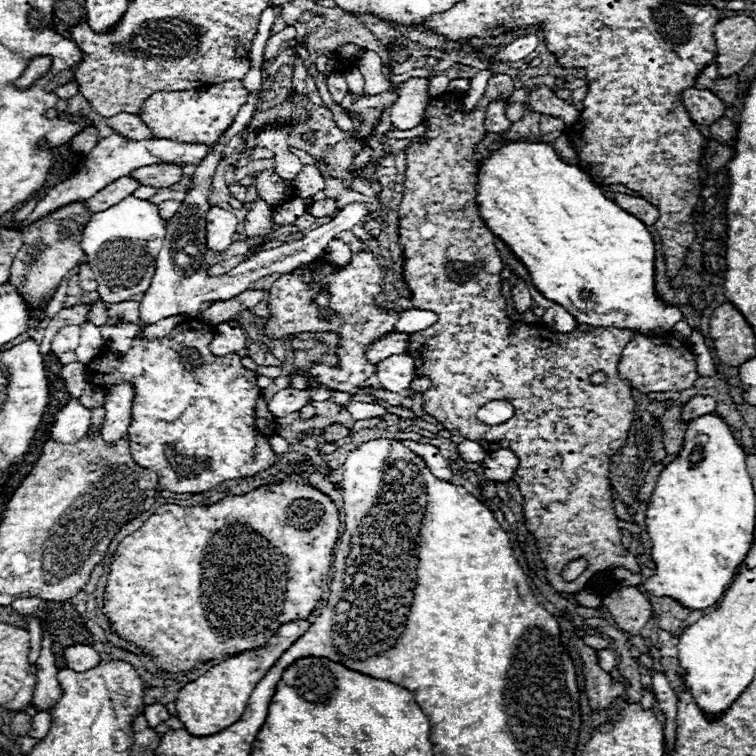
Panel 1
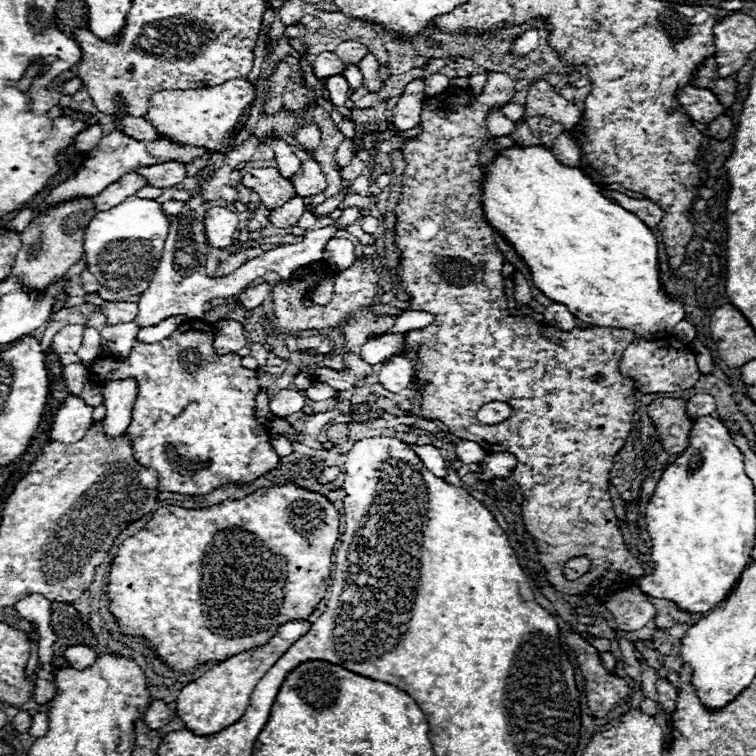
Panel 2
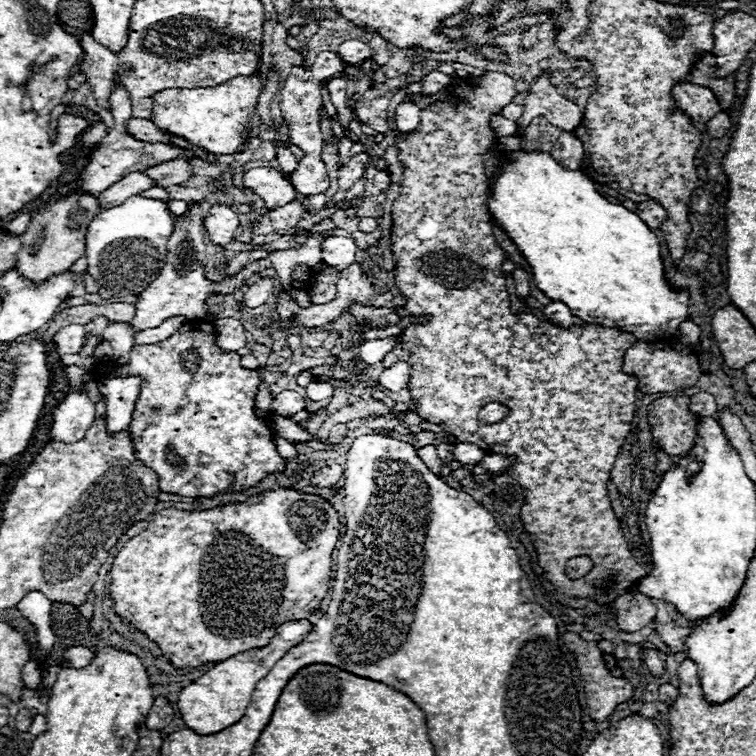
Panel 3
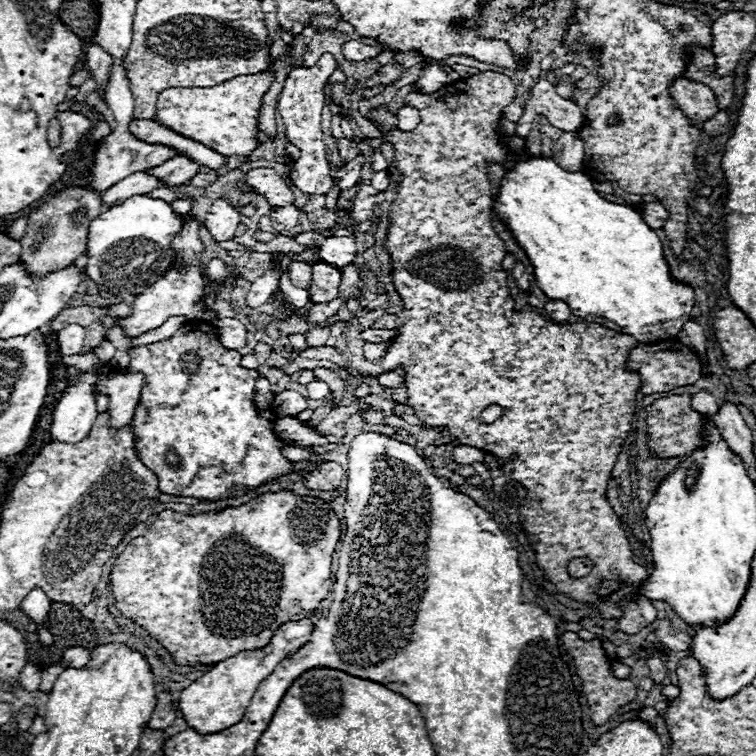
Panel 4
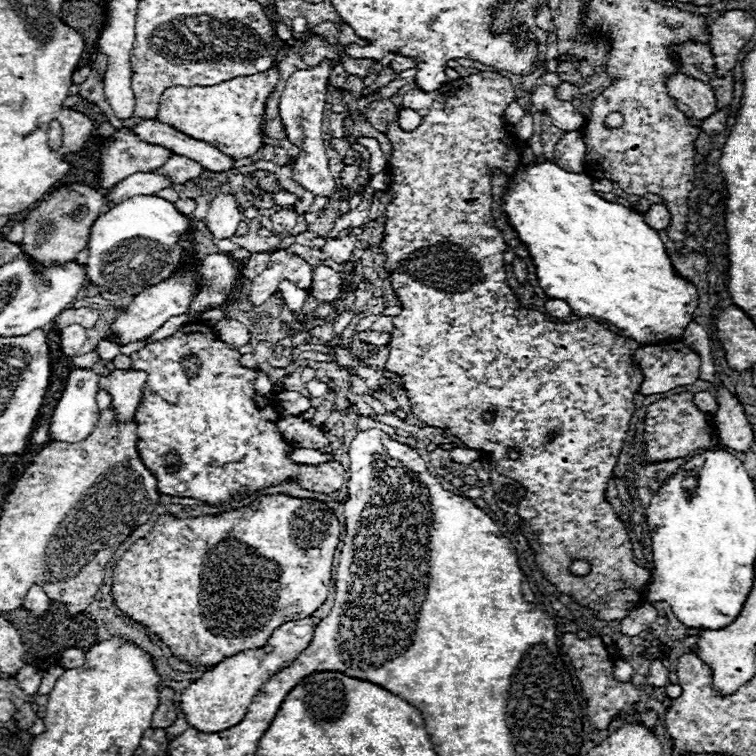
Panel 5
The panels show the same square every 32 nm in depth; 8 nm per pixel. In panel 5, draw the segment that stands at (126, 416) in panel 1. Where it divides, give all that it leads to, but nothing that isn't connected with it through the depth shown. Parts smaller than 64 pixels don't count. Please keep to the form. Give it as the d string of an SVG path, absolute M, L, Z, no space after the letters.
M114 370L108 378L100 378L100 390L112 396L112 410L116 422L130 422L142 398L142 388L146 384L146 372L140 370Z

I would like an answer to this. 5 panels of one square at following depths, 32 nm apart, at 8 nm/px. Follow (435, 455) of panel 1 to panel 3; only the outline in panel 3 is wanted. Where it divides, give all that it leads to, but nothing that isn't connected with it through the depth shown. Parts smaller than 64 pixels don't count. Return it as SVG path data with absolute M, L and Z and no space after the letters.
M427 445L417 449L417 454L434 474L436 474L437 476L442 476L442 462L438 457L437 449L434 445Z

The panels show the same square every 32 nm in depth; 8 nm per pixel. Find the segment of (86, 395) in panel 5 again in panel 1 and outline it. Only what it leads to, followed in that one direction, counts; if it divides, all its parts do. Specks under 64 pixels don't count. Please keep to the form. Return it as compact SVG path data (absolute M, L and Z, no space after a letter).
M68 400L68 404L56 414L52 426L52 440L60 444L74 444L86 436L90 428L90 410L78 400Z

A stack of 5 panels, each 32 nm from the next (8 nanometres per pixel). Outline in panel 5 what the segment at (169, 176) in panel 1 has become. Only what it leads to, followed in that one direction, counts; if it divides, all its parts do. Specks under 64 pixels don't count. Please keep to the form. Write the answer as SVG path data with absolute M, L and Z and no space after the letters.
M174 154L164 166L156 168L154 172L160 172L162 176L172 176L172 184L182 184L186 180L192 180L192 178L200 176L202 170L204 168L198 162L194 162L194 160L186 158L186 156Z

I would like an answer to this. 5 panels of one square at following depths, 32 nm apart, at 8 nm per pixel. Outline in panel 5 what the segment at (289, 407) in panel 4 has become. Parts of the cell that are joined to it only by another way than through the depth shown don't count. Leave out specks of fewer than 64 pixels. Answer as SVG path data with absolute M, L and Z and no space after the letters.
M284 390L274 400L276 408L280 408L280 416L298 416L310 408L310 400L294 390Z

